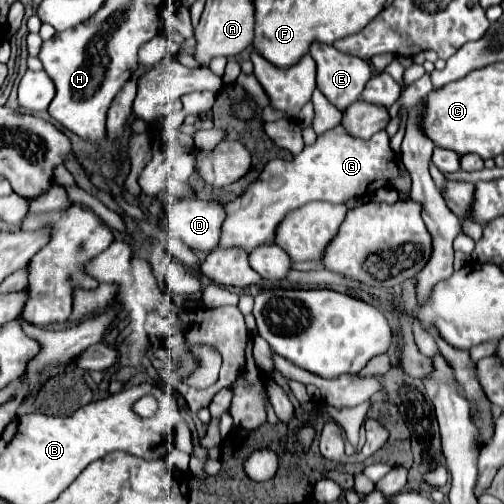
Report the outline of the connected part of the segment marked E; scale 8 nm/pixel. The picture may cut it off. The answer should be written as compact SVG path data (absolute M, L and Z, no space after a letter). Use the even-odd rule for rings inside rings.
M311 45L311 57L317 63L317 81L321 93L339 109L345 111L361 99L365 83L371 79L371 63L345 55L333 45Z

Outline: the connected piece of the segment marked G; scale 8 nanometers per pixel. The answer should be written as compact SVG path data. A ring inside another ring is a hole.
M337 125L335 129L319 135L313 145L305 145L293 161L269 161L259 179L253 181L243 195L225 205L227 219L223 223L219 247L243 247L251 251L259 245L273 243L273 235L281 219L285 219L289 211L295 211L311 201L347 203L349 199L371 195L381 187L393 187L399 193L409 195L409 183L409 171L401 171L397 165L385 131L379 131L365 141L349 135L341 125ZM271 177L283 177L283 185L279 189L271 189Z

